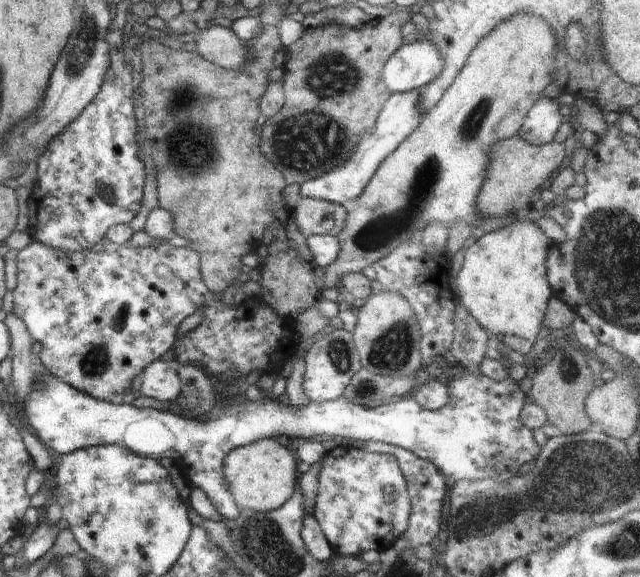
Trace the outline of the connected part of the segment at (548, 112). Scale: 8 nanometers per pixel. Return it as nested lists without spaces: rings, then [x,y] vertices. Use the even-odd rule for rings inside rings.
[[[542,96],[529,109],[517,136],[531,145],[551,143],[563,123],[562,119],[559,100]]]

